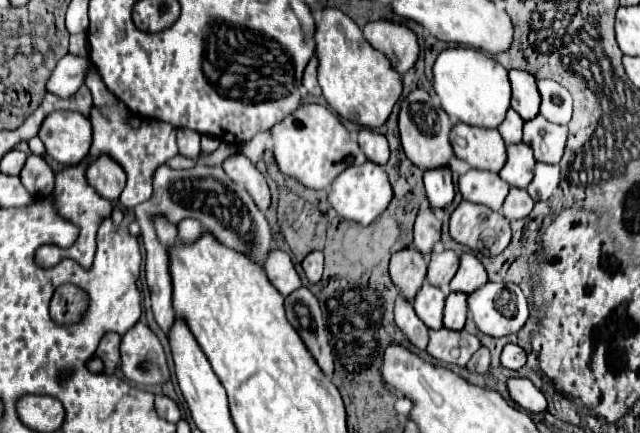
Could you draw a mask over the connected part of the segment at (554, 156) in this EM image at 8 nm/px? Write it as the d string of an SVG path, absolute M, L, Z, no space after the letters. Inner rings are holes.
M542 116L524 122L524 142L532 146L536 162L544 164L560 162L566 138L568 138L566 126L552 124Z

